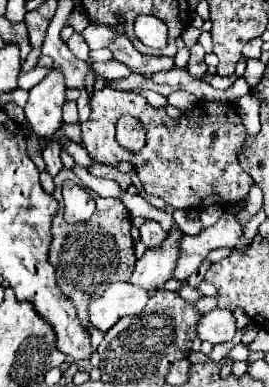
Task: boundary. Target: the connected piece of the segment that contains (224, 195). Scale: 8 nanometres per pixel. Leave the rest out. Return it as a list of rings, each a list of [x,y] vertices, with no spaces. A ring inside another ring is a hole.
[[[111,87],[95,91],[89,103],[91,117],[81,123],[81,137],[87,153],[103,164],[133,163],[145,193],[161,197],[165,203],[183,211],[205,209],[211,205],[227,209],[247,197],[253,179],[237,163],[237,151],[243,145],[245,127],[232,103],[203,101],[201,109],[195,107],[185,111],[179,119],[171,119],[165,109],[151,107],[147,99],[137,93]],[[121,115],[139,119],[147,129],[147,145],[139,153],[130,153],[116,141],[116,121]]]

